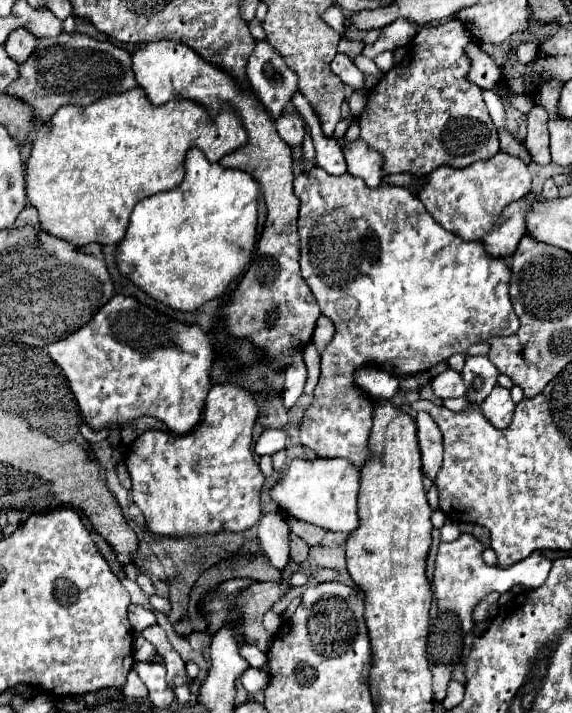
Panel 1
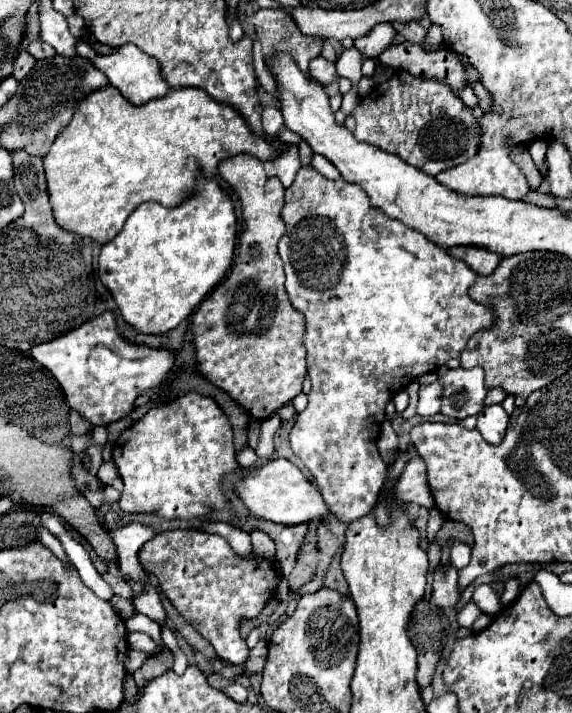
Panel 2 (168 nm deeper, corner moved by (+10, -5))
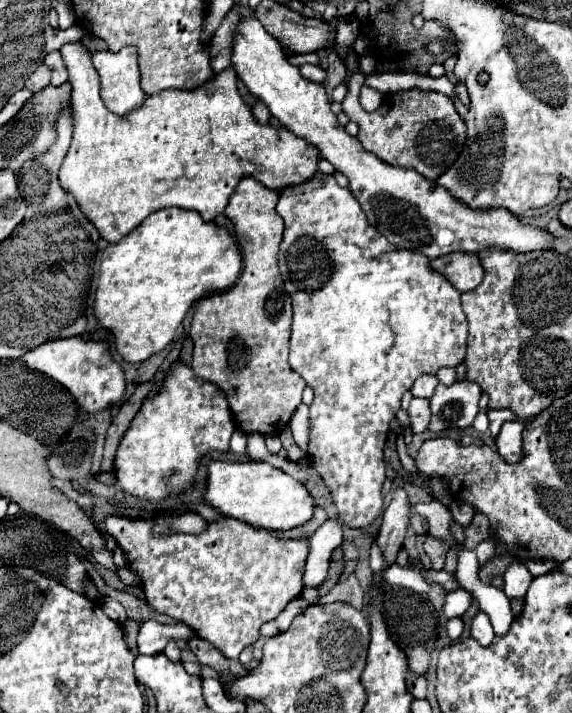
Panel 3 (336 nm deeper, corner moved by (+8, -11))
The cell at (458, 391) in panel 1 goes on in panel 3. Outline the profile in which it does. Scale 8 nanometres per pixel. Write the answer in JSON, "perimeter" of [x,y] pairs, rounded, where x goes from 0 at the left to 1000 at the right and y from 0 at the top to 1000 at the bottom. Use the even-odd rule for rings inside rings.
{"perimeter":[[[722,560],[715,574],[712,574],[722,607],[736,607],[736,604],[747,602],[747,593],[753,588],[753,576],[750,576],[747,565],[750,565],[747,560]]]}

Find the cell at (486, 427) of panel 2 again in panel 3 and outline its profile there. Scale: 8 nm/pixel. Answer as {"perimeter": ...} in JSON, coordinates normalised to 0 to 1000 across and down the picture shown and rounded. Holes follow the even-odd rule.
{"perimeter":[[[886,590],[876,599],[876,607],[869,613],[869,630],[886,649],[907,649],[914,644],[914,602],[918,596],[911,590]]]}

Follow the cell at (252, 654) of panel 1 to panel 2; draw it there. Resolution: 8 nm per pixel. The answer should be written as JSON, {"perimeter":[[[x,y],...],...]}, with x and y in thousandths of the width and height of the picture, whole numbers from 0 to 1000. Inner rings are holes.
{"perimeter":[[[309,742],[278,748],[257,759],[243,776],[243,790],[257,804],[267,804],[278,812],[285,832],[376,907],[383,924],[407,933],[428,933],[435,907],[418,893],[418,871],[425,865],[449,865],[477,837],[491,804],[474,784],[421,784],[386,750]]]}

